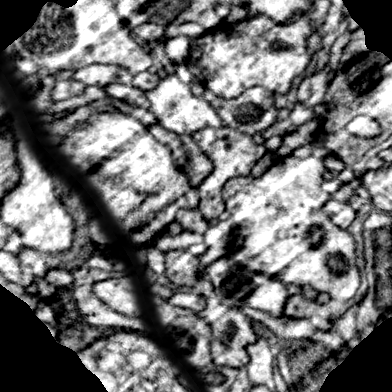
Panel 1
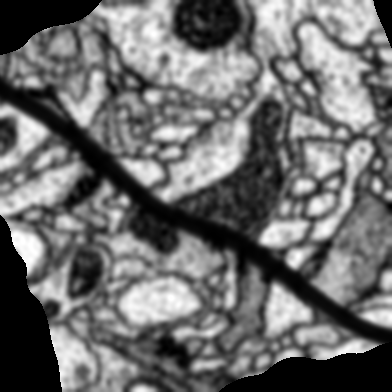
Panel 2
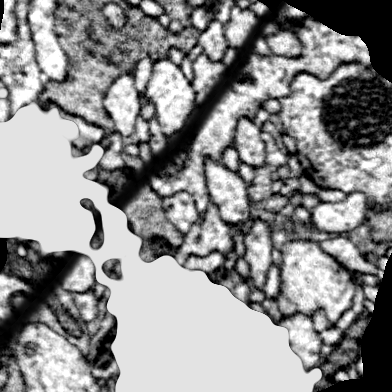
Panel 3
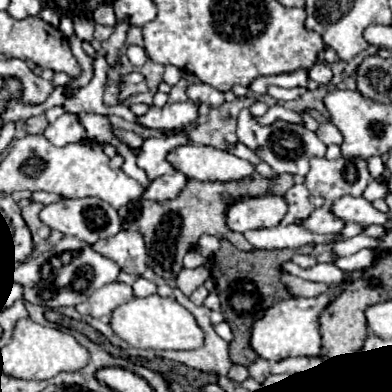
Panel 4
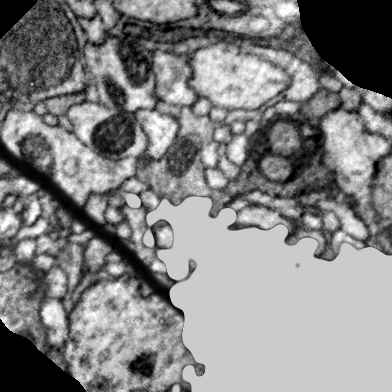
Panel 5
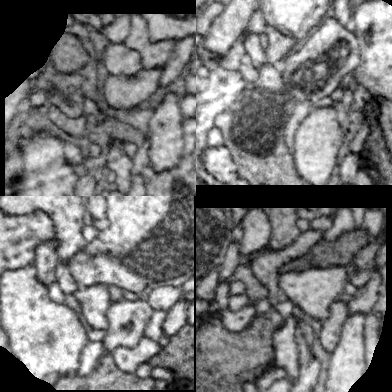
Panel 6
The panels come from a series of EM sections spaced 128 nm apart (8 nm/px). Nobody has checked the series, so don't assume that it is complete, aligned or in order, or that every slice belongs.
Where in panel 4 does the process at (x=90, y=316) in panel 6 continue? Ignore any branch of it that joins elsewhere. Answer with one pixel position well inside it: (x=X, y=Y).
(x=286, y=148)

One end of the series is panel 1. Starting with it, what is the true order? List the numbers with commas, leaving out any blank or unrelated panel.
1, 5, 4, 3, 2, 6

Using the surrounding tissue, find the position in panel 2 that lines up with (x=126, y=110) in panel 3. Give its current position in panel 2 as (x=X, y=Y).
(x=305, y=265)

